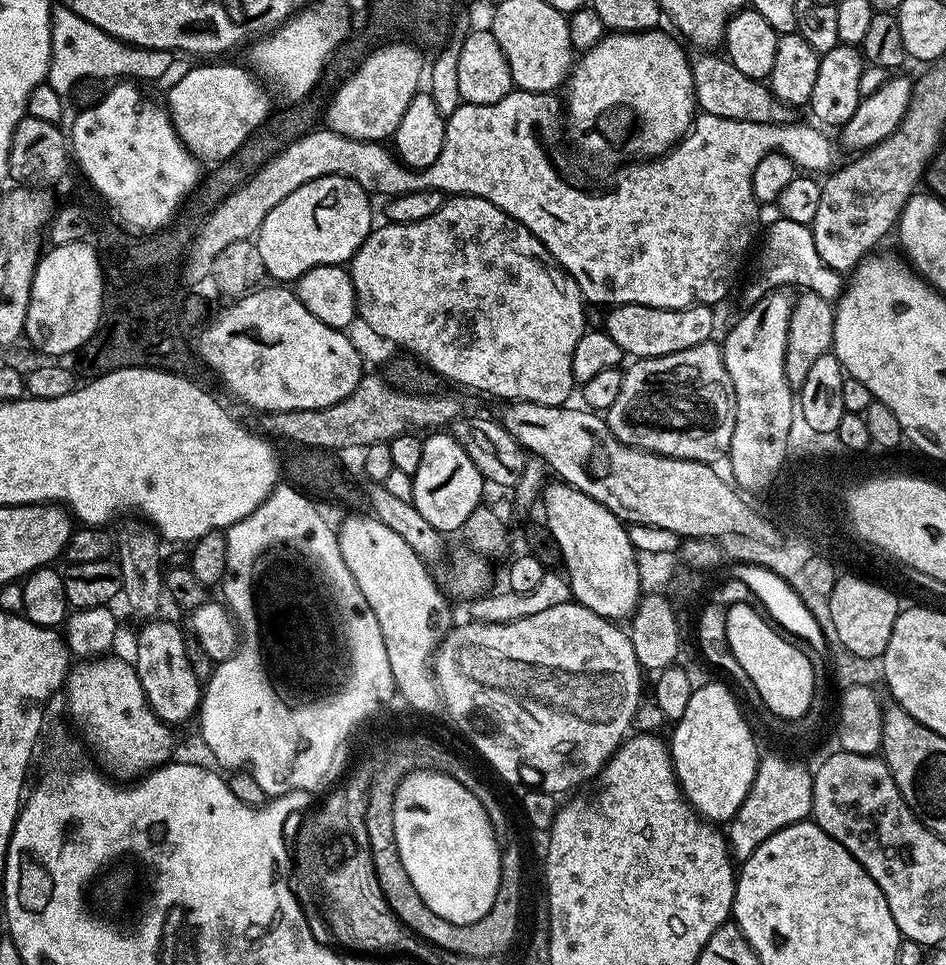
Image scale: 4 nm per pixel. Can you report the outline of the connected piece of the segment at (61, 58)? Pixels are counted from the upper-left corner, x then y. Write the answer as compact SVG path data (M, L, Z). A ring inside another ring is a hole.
M53 7L50 26L50 66L47 84L55 92L68 94L76 84L84 81L111 81L113 78L131 78L133 81L160 80L172 68L173 53L157 48L139 48L116 40L106 30L98 30L94 22L86 22L74 10ZM111 76L116 76L112 77Z

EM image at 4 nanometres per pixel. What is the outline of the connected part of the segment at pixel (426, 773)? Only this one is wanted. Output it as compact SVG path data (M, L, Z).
M417 770L403 776L394 794L394 842L398 842L398 854L402 854L402 866L414 882L414 890L422 894L422 902L438 918L446 918L451 924L473 924L494 906L500 885L500 843L482 802L466 790L463 780L435 770Z

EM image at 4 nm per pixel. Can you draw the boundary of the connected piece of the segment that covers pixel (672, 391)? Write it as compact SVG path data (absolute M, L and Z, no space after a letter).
M719 343L690 346L678 354L645 356L630 364L623 369L622 391L606 413L610 430L623 444L703 464L727 457L734 438L736 395Z

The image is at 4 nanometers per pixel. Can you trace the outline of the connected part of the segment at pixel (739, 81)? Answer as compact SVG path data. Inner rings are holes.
M708 50L703 54L691 57L692 81L696 95L696 107L703 114L714 114L718 118L734 118L746 122L762 122L763 124L786 125L797 123L800 116L793 105L776 99L767 83L746 78L742 70L738 70L723 55Z

